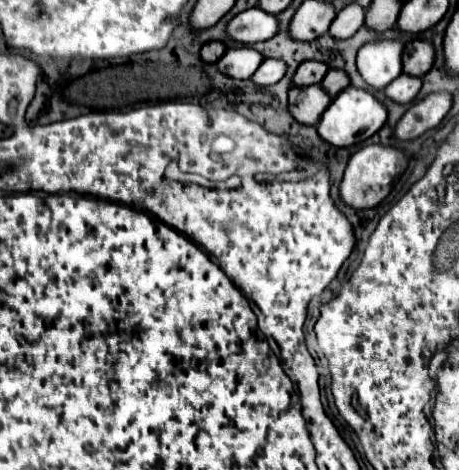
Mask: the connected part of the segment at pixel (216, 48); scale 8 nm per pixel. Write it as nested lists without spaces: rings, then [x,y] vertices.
[[[210,41],[210,43],[204,43],[200,55],[206,63],[216,63],[226,51],[226,45],[222,41]]]

